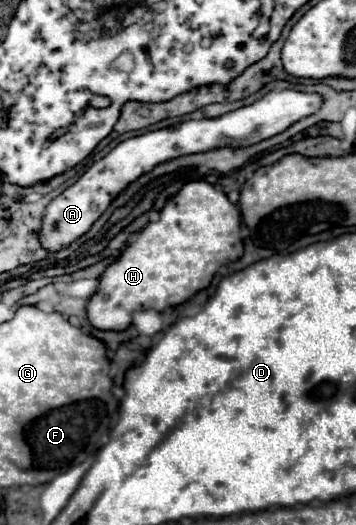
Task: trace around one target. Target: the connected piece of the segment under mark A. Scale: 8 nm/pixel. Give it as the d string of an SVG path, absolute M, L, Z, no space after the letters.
M273 90L255 104L243 106L221 118L187 120L173 128L153 130L119 142L105 158L95 162L73 186L69 186L47 206L41 222L41 232L37 236L41 248L47 252L59 252L67 248L71 242L75 242L79 236L87 234L91 226L99 220L99 216L111 206L111 202L129 188L129 184L133 184L139 176L151 172L161 162L169 162L185 154L217 150L225 146L241 146L241 148L253 146L261 140L267 140L287 130L291 124L299 122L301 118L317 112L321 102L323 100L319 94L305 94L297 90Z

